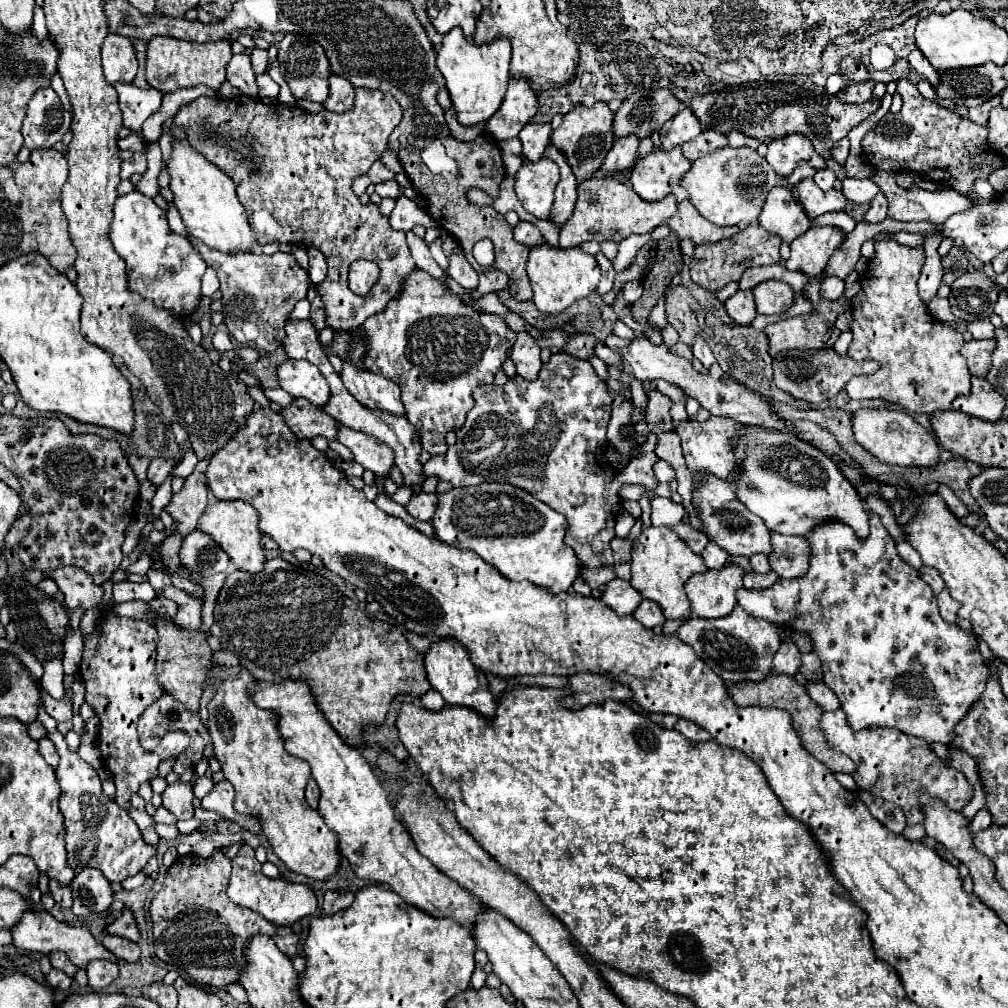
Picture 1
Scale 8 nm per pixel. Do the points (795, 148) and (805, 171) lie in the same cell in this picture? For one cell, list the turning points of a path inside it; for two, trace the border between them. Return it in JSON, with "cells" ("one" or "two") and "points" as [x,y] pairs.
{"cells":"two","points":[[765,157],[767,163],[780,176],[784,177],[790,176],[798,162],[802,160],[806,160],[813,168],[818,170]]}

